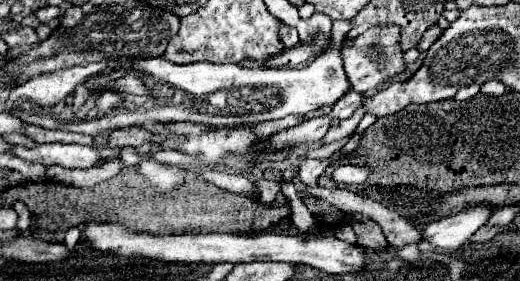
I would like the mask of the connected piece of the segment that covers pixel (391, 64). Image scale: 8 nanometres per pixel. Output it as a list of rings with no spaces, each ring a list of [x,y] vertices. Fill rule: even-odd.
[[[378,25],[376,29],[368,29],[354,41],[342,41],[342,61],[346,75],[352,83],[352,89],[358,93],[366,93],[370,89],[382,87],[388,79],[404,73],[408,63],[404,61],[404,51],[398,47],[400,41],[400,27],[398,25]]]

